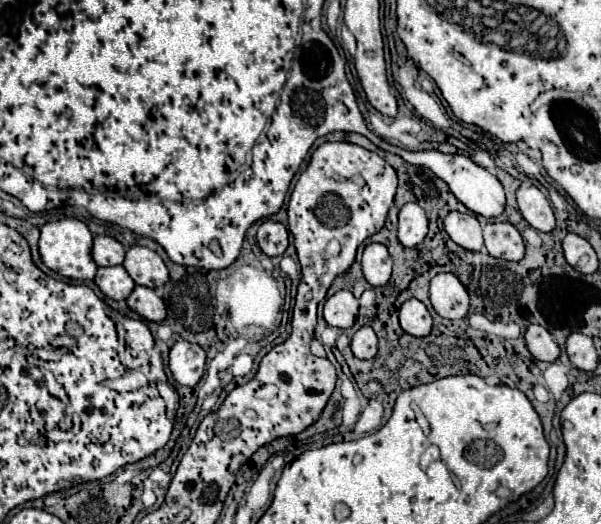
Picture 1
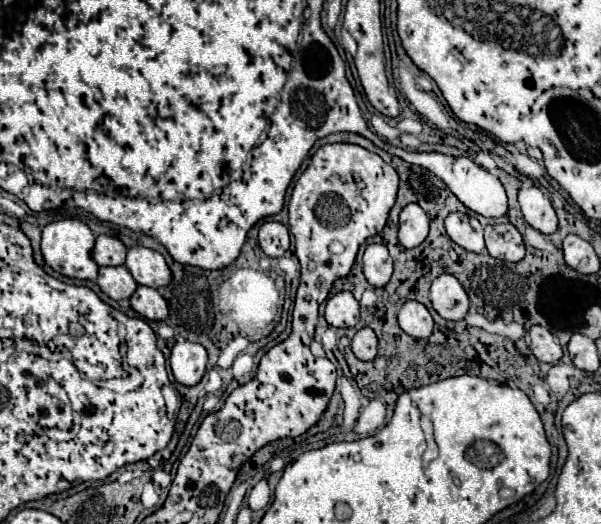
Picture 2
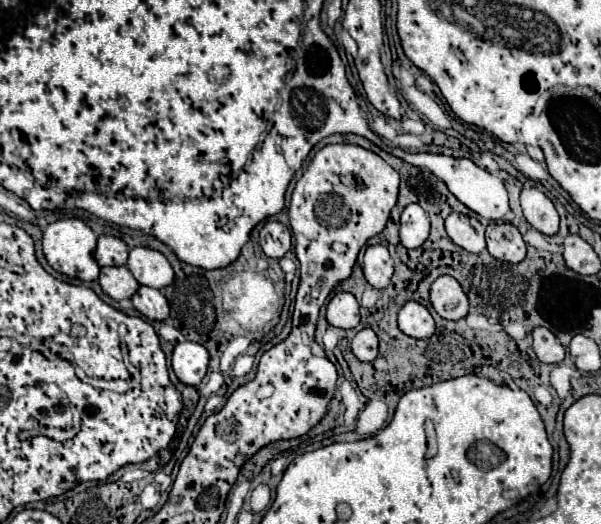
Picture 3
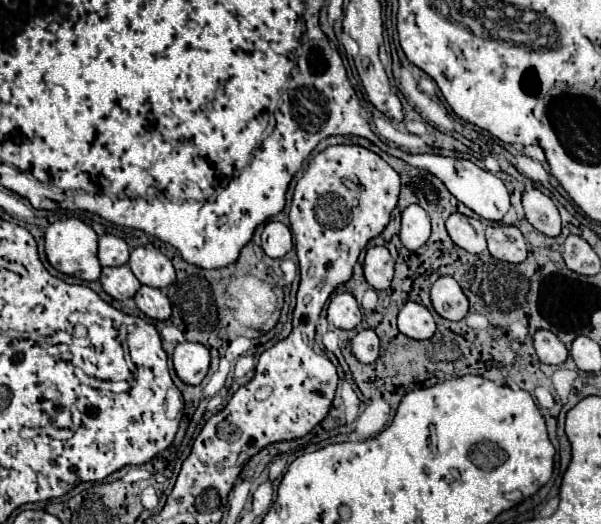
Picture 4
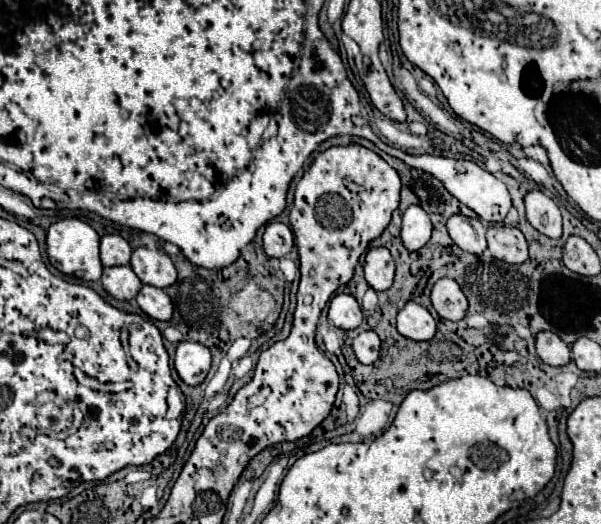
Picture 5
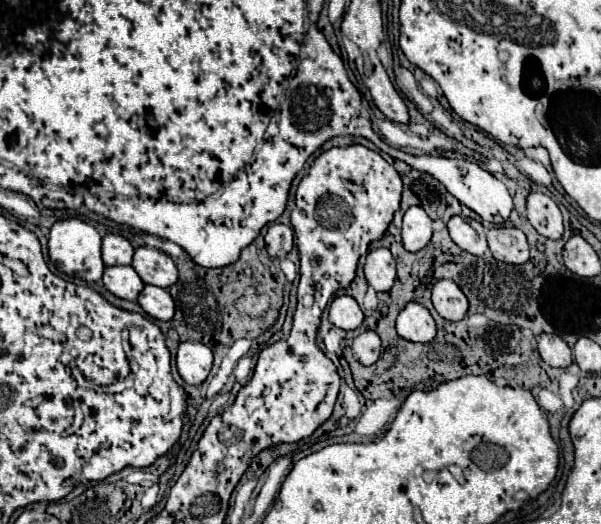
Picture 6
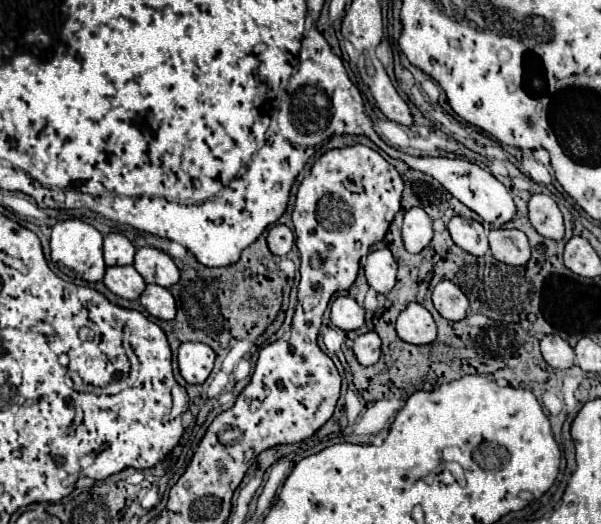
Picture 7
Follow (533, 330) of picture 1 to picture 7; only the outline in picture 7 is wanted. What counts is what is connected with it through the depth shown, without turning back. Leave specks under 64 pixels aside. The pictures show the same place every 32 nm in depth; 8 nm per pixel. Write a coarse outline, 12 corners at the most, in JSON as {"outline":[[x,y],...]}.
{"outline":[[556,334],[540,340],[542,358],[552,368],[576,364],[572,346]]}

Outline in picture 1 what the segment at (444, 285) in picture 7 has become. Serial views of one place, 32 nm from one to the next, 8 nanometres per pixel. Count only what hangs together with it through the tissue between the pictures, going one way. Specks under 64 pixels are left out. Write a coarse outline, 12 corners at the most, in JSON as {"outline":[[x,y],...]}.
{"outline":[[456,274],[430,280],[432,308],[448,320],[466,316],[470,298]]}

